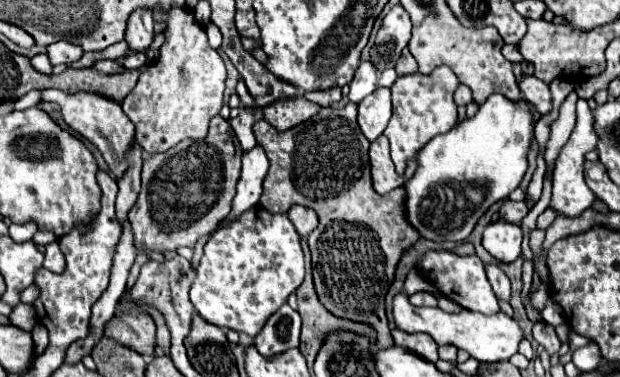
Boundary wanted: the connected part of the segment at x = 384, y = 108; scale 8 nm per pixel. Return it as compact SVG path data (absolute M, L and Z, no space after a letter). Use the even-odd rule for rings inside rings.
M377 87L359 103L359 127L369 141L375 141L387 127L391 119L391 91L387 87Z

